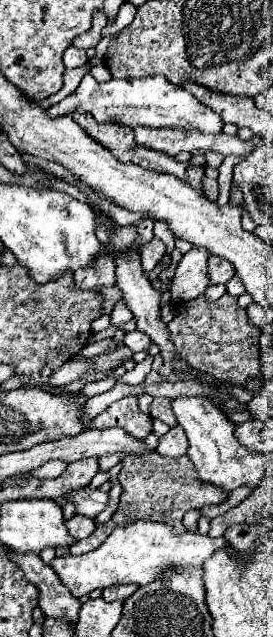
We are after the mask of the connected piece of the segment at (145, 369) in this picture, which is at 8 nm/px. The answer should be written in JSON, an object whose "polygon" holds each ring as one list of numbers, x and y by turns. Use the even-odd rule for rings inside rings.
{"polygon":[[148,355,144,361,136,363,131,371,127,371,122,377,120,377,118,382,124,382,125,384,132,386,141,384,146,375,151,371,152,363,153,357]]}

